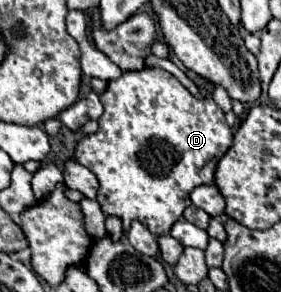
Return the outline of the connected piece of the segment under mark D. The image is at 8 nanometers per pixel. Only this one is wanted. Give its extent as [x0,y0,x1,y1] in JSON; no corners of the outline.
[73,68,233,236]

